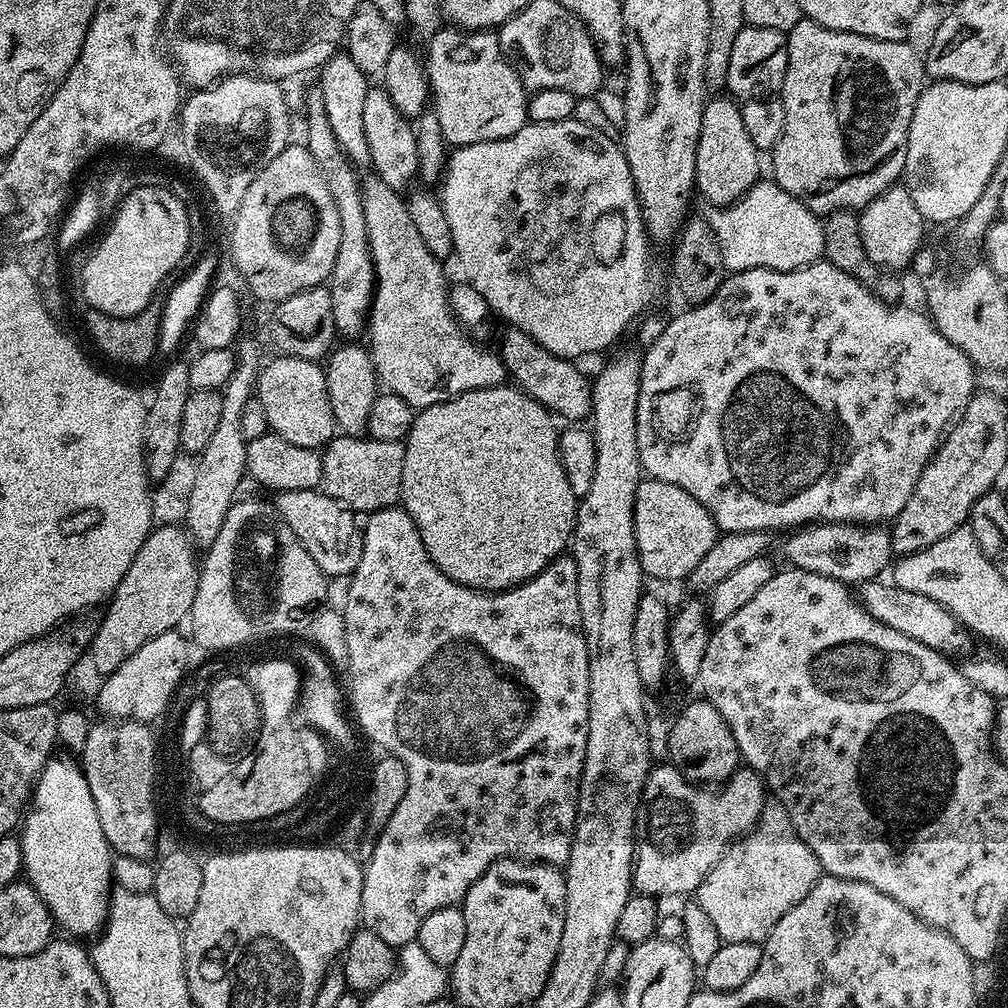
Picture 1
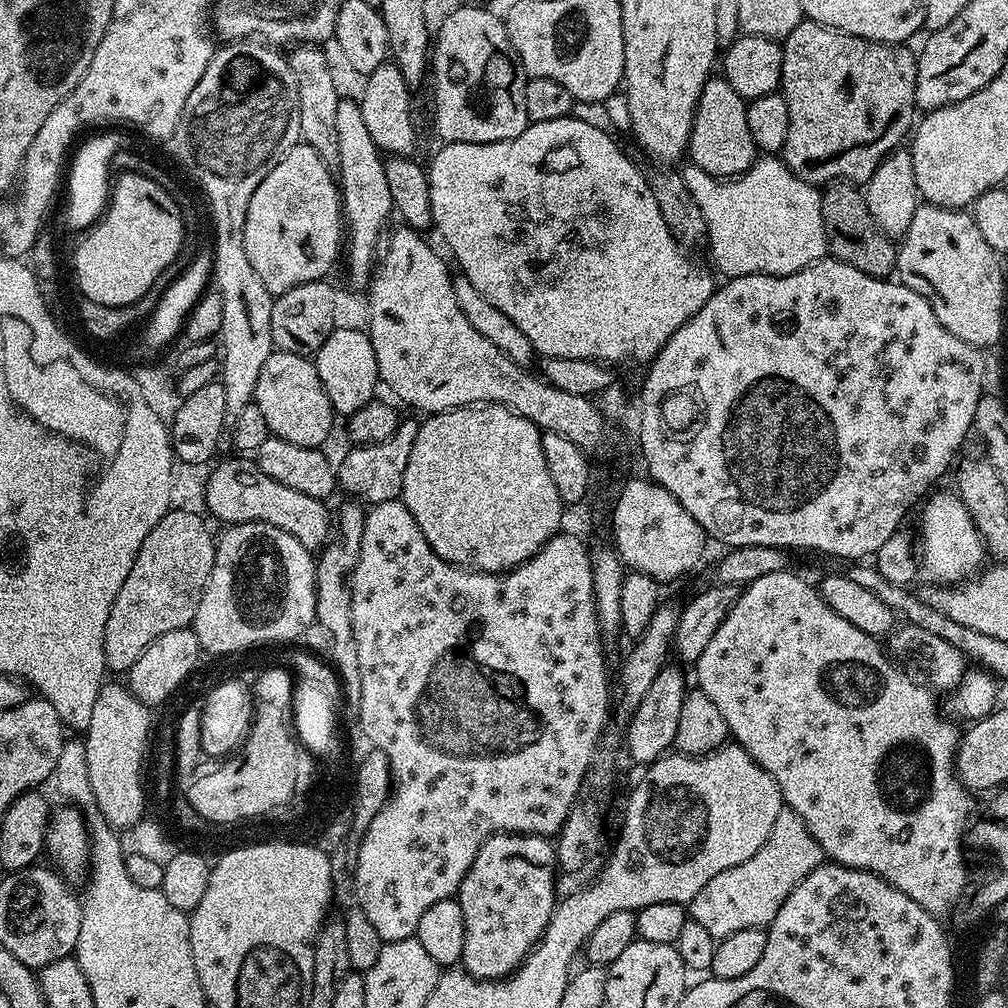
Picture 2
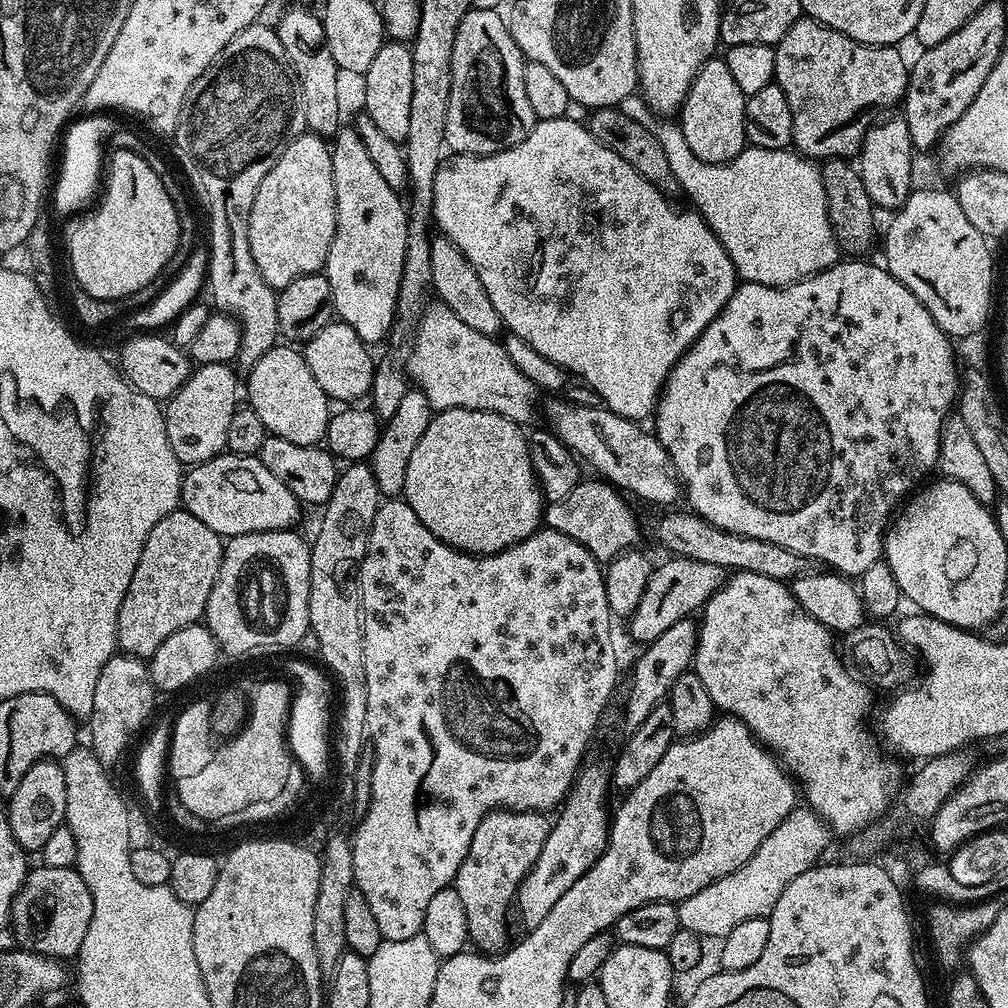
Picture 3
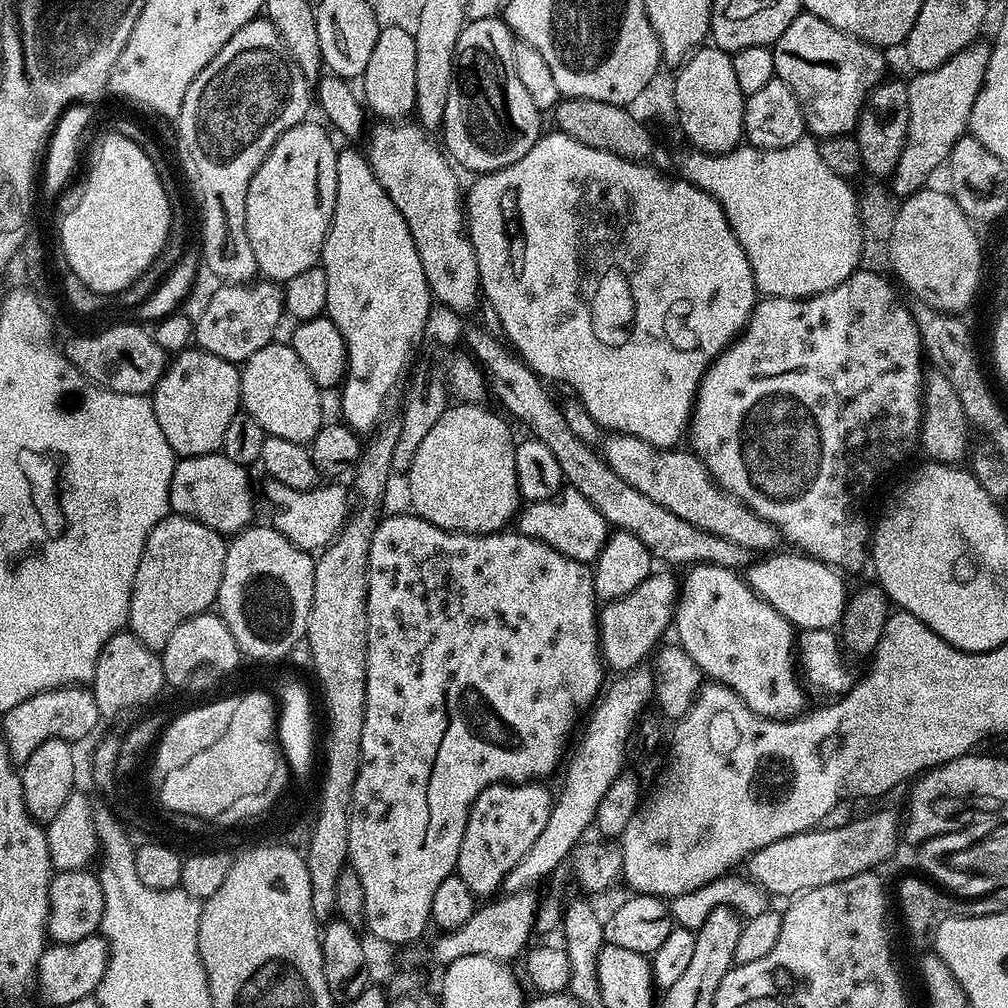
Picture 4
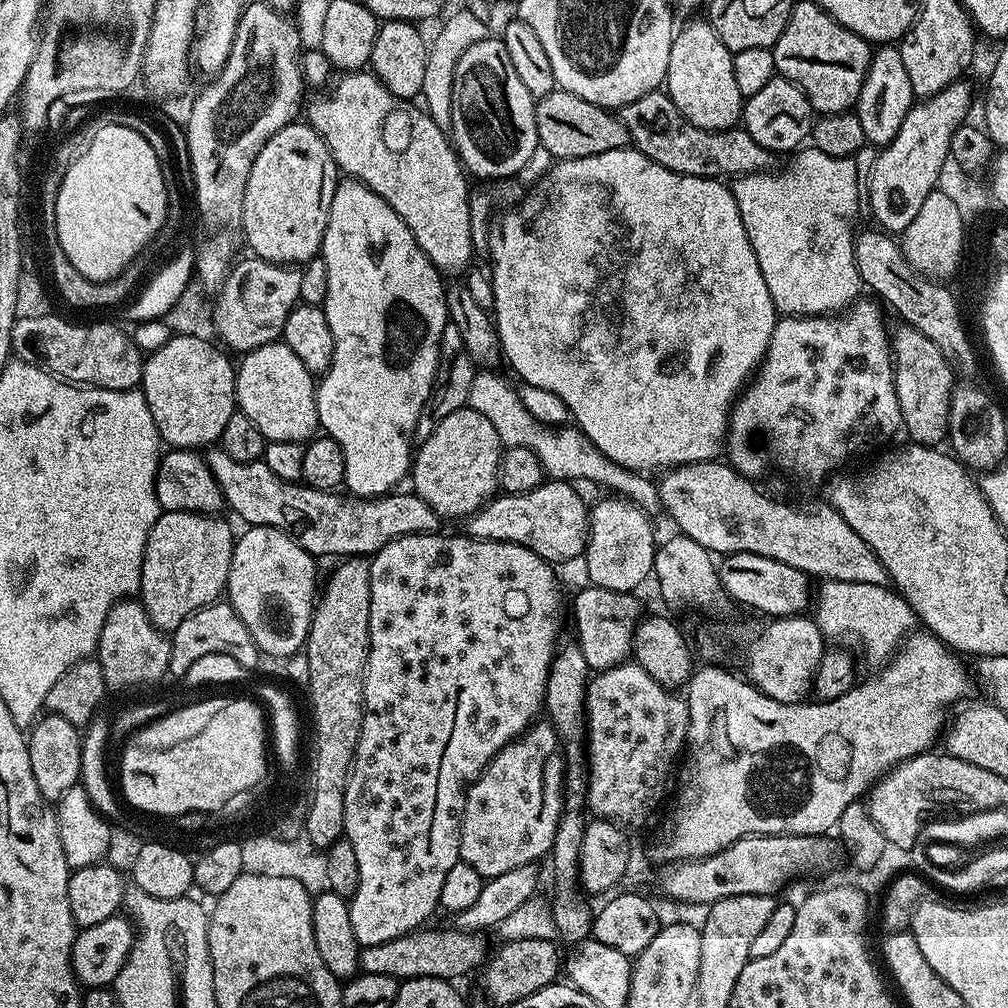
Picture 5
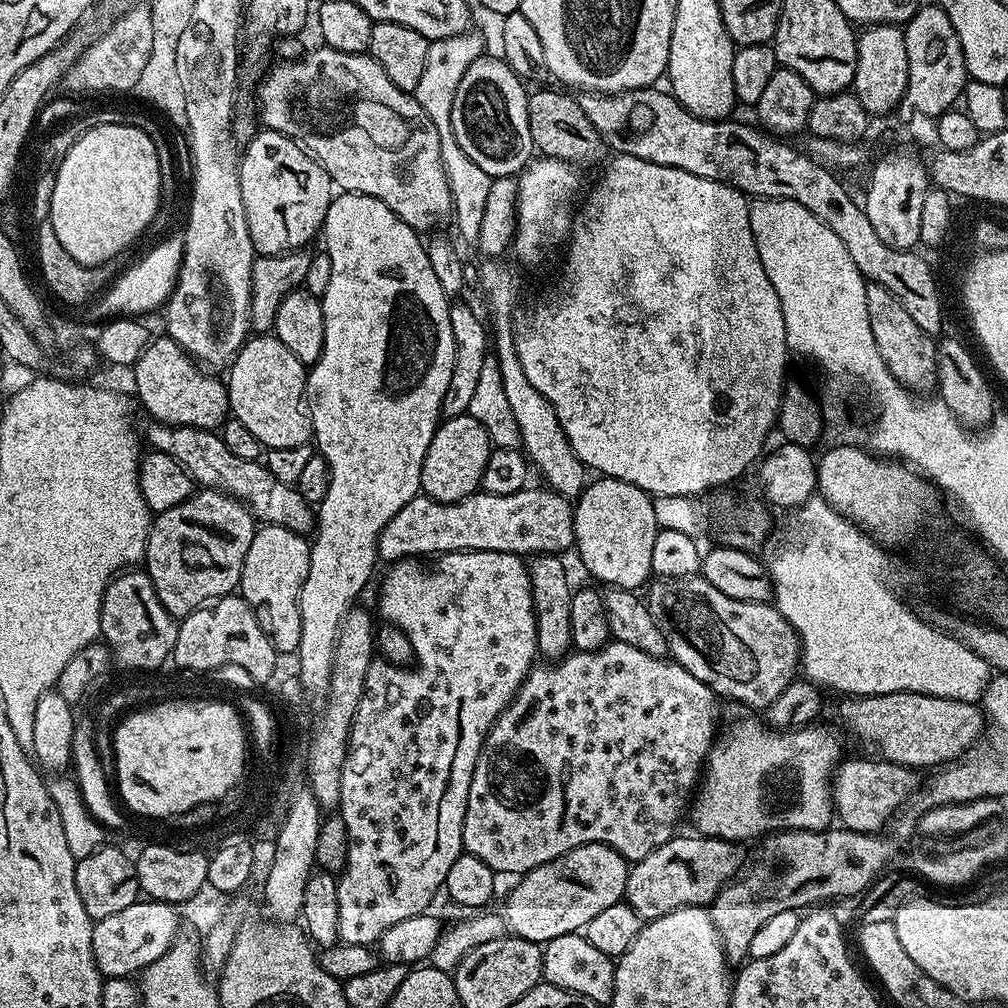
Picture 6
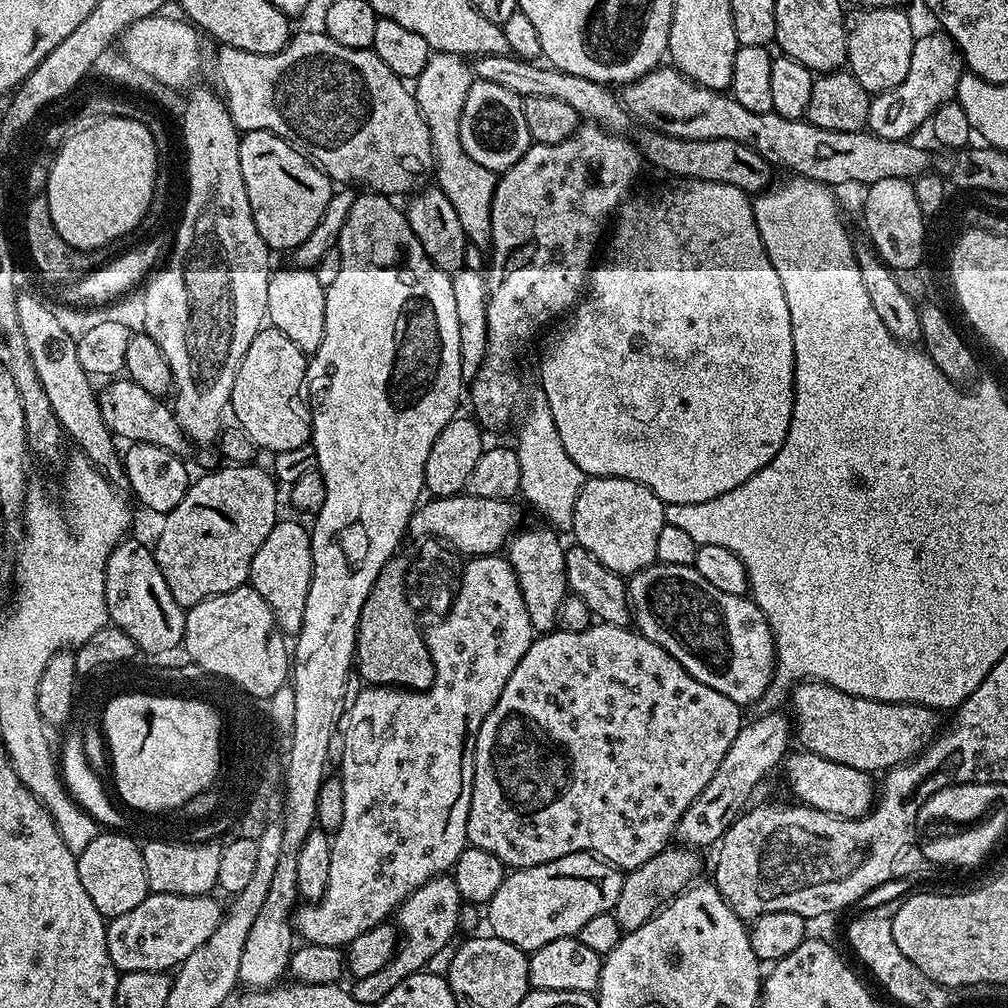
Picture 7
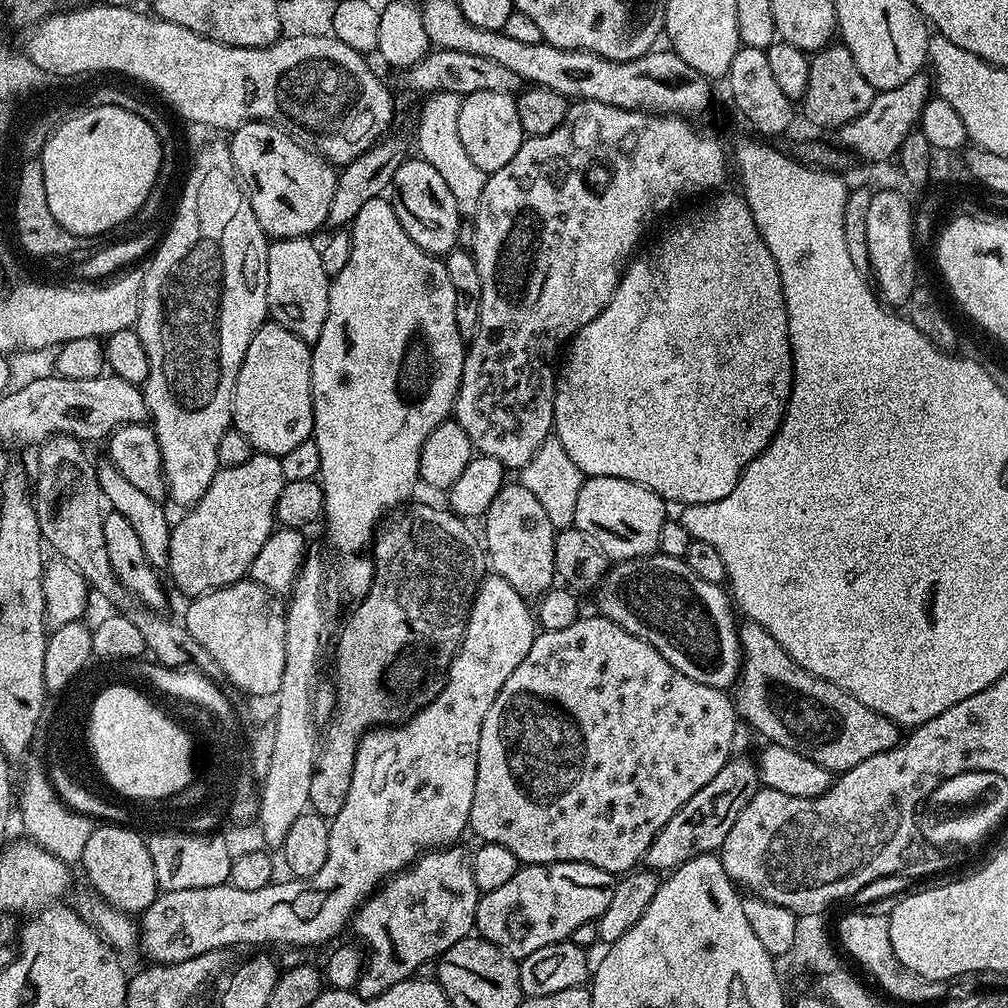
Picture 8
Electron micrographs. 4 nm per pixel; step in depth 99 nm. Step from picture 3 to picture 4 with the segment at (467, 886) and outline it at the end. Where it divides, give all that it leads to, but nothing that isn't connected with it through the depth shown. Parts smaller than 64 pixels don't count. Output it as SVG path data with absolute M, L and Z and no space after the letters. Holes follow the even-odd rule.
M540 782L492 784L482 790L482 794L478 794L472 803L466 830L462 834L462 846L458 850L455 875L466 882L477 898L495 897L501 891L506 874L510 874L510 870L522 862L526 850L530 850L538 834L546 830L554 796L544 786Z

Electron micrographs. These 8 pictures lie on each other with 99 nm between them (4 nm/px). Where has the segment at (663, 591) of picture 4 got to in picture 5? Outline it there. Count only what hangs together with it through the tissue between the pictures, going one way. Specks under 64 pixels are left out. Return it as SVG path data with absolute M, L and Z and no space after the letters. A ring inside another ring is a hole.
M587 586L572 600L572 620L576 623L574 643L582 650L593 673L605 672L615 664L625 663L633 655L632 635L642 619L639 595Z

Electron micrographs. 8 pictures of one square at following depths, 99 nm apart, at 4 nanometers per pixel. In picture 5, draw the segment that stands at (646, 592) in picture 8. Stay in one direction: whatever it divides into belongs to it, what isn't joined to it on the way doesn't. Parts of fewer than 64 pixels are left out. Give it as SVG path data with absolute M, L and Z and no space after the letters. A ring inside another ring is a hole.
M801 614L798 616L777 616L769 619L764 624L728 624L720 626L718 624L708 624L705 628L700 628L694 636L694 652L700 656L705 665L720 666L732 655L736 655L736 660L740 663L739 671L743 673L749 684L758 689L762 694L774 698L778 702L787 704L801 703L812 691L812 679L816 677L818 666L826 654L826 641L820 633L820 627L816 625L815 619L811 615Z

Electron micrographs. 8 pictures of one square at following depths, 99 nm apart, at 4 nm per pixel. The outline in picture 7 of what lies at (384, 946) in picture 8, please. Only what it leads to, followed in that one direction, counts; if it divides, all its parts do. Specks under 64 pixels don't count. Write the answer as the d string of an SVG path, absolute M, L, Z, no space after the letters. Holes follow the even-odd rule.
M445 874L427 880L421 888L416 888L414 894L407 896L394 913L395 923L398 925L402 943L397 947L396 957L390 961L378 974L370 974L370 978L356 980L351 985L352 996L365 1006L374 1006L398 986L410 974L427 969L428 964L448 943L460 924L460 907L462 901L458 892L458 886L452 880L451 875Z

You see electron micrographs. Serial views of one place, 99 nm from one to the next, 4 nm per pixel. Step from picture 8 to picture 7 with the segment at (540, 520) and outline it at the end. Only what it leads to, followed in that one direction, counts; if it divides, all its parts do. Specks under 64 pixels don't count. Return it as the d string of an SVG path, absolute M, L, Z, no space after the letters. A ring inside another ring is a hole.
M525 527L506 545L506 559L518 578L522 602L526 602L526 614L530 614L530 626L536 634L551 632L559 625L562 602L570 595L566 582L565 541L560 541L563 539L551 527L543 527Z

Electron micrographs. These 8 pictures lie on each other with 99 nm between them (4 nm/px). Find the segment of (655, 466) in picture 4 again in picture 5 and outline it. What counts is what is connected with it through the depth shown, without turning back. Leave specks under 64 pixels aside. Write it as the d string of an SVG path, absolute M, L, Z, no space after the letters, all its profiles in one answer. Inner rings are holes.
M719 459L703 460L700 464L683 464L677 468L669 468L658 480L660 504L663 511L677 524L683 535L694 538L698 546L713 554L729 552L745 552L746 554L762 554L766 558L774 558L778 562L786 562L786 566L794 566L794 570L802 570L810 578L820 576L821 581L837 580L847 584L873 584L876 589L884 590L890 581L886 566L862 542L862 538L827 502L808 504L805 508L795 508L792 504L779 504L771 500L762 489L756 488L757 481L737 472L731 464Z

